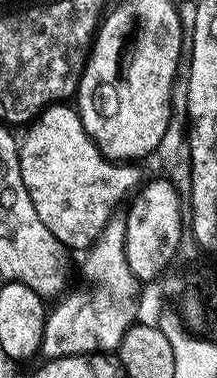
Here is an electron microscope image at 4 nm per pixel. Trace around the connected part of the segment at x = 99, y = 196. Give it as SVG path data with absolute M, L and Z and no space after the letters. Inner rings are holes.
M55 104L46 107L33 122L29 123L26 135L21 135L18 148L20 172L24 176L24 188L32 196L32 205L36 207L36 216L44 220L44 228L56 236L63 247L79 252L93 246L108 220L139 189L137 165L130 162L116 162L108 159L98 150L97 144L90 139L77 109L70 104Z

